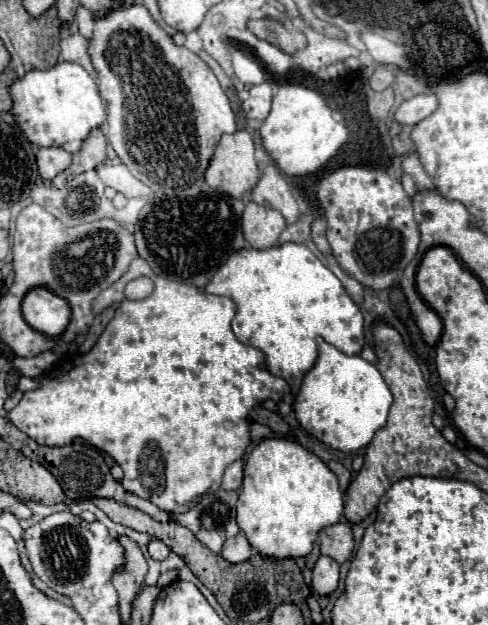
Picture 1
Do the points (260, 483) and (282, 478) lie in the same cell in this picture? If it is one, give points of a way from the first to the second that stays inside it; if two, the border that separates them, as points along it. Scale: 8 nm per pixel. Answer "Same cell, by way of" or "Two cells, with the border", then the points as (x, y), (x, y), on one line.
Same cell, by way of (270, 488)

